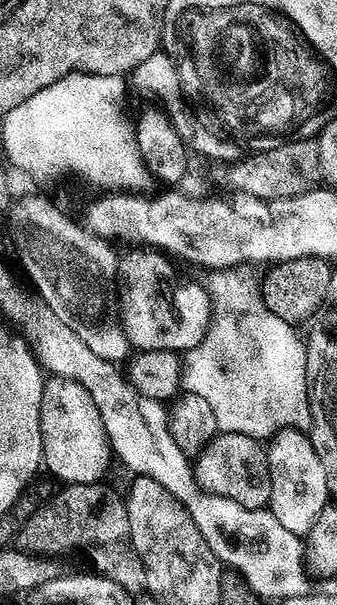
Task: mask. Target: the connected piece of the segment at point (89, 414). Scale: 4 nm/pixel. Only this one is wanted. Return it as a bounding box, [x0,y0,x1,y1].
[42,380,112,484]

